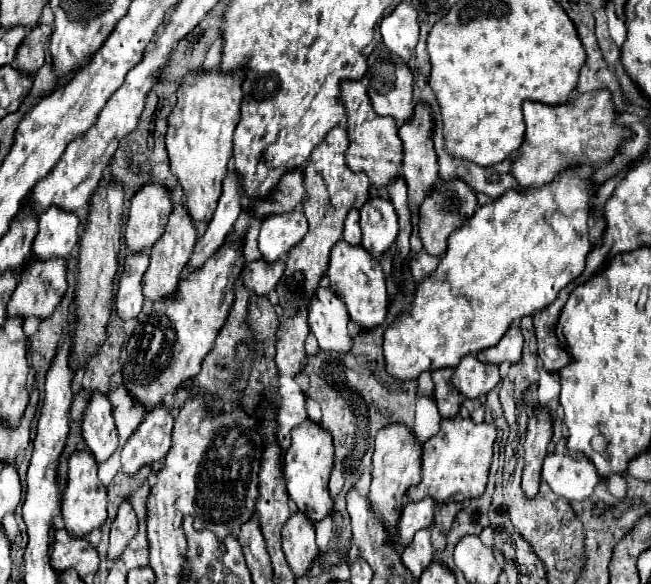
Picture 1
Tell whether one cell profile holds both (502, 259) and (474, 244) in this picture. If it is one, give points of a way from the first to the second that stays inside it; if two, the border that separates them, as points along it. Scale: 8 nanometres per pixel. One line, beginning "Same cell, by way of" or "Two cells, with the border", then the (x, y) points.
Same cell, by way of (486, 253)

